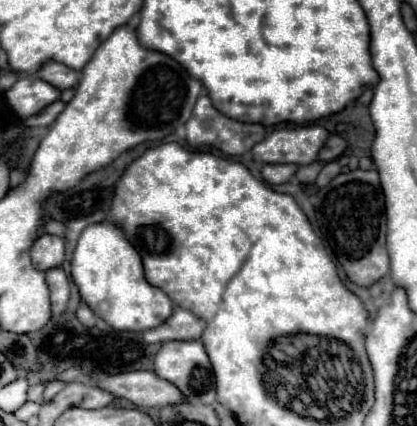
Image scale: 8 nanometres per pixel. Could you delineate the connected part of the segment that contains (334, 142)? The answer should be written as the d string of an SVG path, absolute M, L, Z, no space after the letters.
M331 135L319 157L321 157L323 163L329 163L329 161L335 161L341 155L345 155L345 151L347 151L347 141L339 135Z

